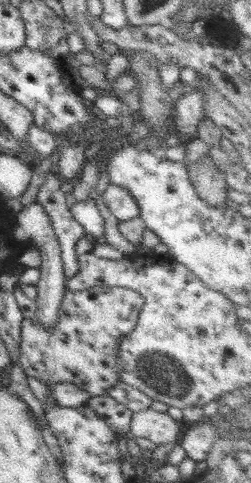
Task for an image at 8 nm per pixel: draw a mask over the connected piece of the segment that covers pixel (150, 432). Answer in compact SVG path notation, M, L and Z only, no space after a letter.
M147 408L132 413L130 436L145 437L158 446L164 443L177 443L184 429L185 425L173 420L168 413Z

